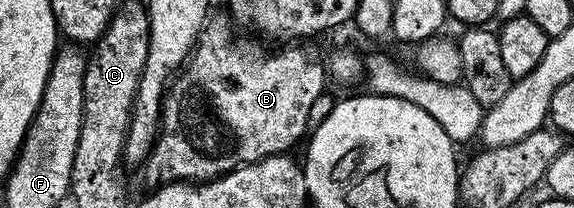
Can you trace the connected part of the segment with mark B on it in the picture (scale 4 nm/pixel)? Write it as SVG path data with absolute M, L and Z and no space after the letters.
M224 23L205 26L187 63L165 90L164 106L160 108L162 130L157 134L146 160L148 179L154 183L152 185L161 181L217 179L235 167L243 167L245 163L256 163L271 155L291 152L291 147L300 138L305 138L309 130L308 118L324 91L326 67L325 64L323 67L316 63L310 52L300 48L303 46L281 47L284 47L281 51L267 55L258 44L246 39L235 39L231 29Z

